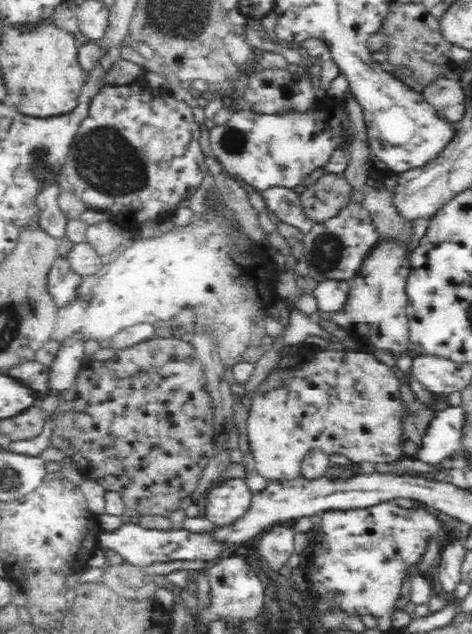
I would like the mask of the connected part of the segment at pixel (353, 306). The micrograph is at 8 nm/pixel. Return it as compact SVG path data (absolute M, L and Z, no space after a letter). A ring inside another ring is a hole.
M380 241L379 247L365 257L361 269L351 280L353 284L344 310L333 313L330 321L349 335L363 340L375 355L389 362L407 352L409 345L405 281L410 268L410 253L405 250L407 247L403 244Z

